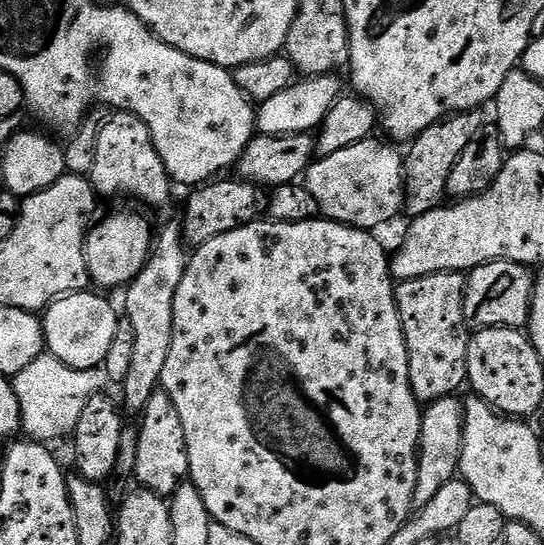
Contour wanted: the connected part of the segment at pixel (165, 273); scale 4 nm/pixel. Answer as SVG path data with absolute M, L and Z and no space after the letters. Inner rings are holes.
M178 219L167 223L154 239L152 250L144 268L126 289L125 318L131 322L135 333L134 352L130 372L121 385L124 411L133 416L140 415L146 408L151 394L158 391L163 367L166 366L168 351L171 350L171 334L174 330L174 296L179 288L188 264L188 251Z

